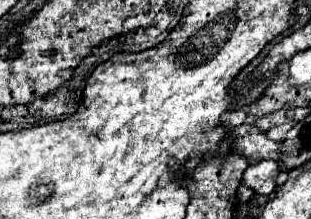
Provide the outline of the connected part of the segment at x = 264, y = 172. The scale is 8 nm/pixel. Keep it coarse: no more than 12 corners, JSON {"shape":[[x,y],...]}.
{"shape":[[272,159],[248,165],[242,183],[258,195],[276,189],[280,167]]}

